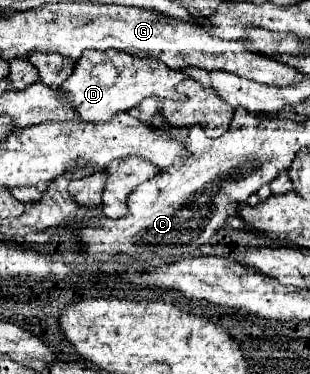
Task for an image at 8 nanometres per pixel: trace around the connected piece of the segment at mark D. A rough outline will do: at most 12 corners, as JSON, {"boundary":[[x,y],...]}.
{"boundary":[[86,51],[62,83],[84,121],[144,97],[176,101],[182,71],[122,51]]}

